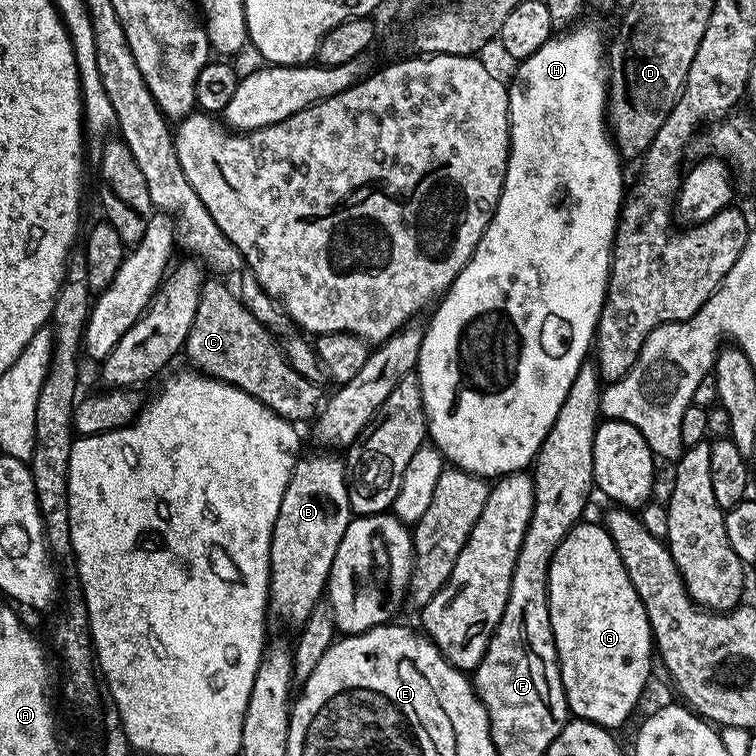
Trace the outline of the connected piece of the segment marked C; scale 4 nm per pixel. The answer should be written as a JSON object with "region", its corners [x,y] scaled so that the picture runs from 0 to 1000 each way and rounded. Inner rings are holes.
{"region":[[[271,369],[265,385],[262,410],[257,414],[257,431],[246,447],[242,464],[255,488],[296,503],[315,516],[341,526],[362,548],[388,558],[411,557],[426,534],[425,509],[410,505],[389,489],[380,470],[368,456],[366,446],[354,438],[325,405],[296,377],[295,369]]]}

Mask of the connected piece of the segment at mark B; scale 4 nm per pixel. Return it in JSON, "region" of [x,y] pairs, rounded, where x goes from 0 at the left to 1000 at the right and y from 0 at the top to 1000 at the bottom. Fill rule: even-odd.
{"region":[[[418,595],[414,603],[406,601],[398,602],[393,607],[389,622],[384,627],[384,638],[378,643],[378,653],[373,653],[373,669],[368,669],[368,685],[362,690],[362,706],[360,708],[360,721],[357,722],[357,770],[354,771],[354,807],[361,816],[366,815],[376,825],[389,825],[389,828],[401,827],[410,817],[410,807],[415,807],[415,802],[425,798],[426,790],[430,787],[434,775],[434,761],[439,753],[442,743],[442,733],[447,733],[447,717],[452,717],[452,706],[458,706],[458,696],[468,687],[468,679],[463,669],[463,659],[460,657],[460,639],[455,631],[456,610],[450,608],[448,602],[440,601],[434,595]]]}

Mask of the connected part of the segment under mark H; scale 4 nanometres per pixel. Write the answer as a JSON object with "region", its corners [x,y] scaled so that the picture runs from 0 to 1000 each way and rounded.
{"region":[[[774,29],[763,30],[761,34],[741,40],[731,46],[729,53],[721,56],[713,66],[706,66],[706,71],[701,71],[701,77],[687,81],[681,86],[683,97],[679,98],[677,106],[672,111],[672,155],[675,156],[675,204],[672,205],[672,218],[669,220],[669,235],[664,246],[664,257],[659,262],[659,272],[653,278],[653,283],[648,288],[648,294],[643,299],[643,304],[638,310],[638,315],[632,320],[632,325],[627,331],[627,336],[622,341],[622,347],[616,347],[614,356],[606,362],[606,368],[601,368],[601,373],[587,388],[585,396],[575,403],[577,414],[571,418],[571,425],[563,429],[561,434],[561,446],[558,447],[558,463],[556,472],[550,480],[549,496],[556,500],[556,515],[558,516],[558,532],[561,533],[561,550],[566,556],[565,581],[583,598],[589,610],[594,615],[610,619],[614,624],[624,624],[628,630],[639,630],[642,632],[660,632],[672,630],[677,624],[692,624],[708,610],[710,601],[714,598],[717,585],[722,579],[722,574],[728,574],[729,565],[733,563],[734,554],[738,553],[738,545],[743,541],[745,533],[749,532],[749,524],[754,517],[755,507],[759,505],[761,496],[765,495],[766,485],[779,475],[780,462],[786,455],[788,442],[788,427],[794,419],[794,411],[799,403],[799,390],[804,382],[804,358],[810,351],[810,321],[815,319],[815,295],[820,292],[820,276],[828,263],[828,243],[825,249],[825,222],[820,201],[815,197],[815,188],[807,179],[807,171],[802,157],[802,144],[804,140],[804,112],[802,110],[802,52],[794,44],[794,37],[788,32],[772,32]]]}

